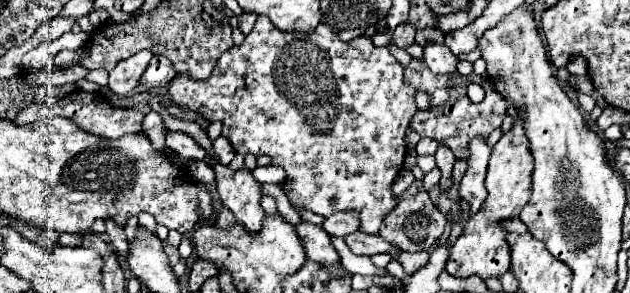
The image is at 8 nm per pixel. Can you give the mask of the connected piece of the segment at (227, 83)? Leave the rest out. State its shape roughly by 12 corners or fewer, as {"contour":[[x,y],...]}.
{"contour":[[259,17],[181,107],[297,207],[395,205],[415,91],[387,47]]}

